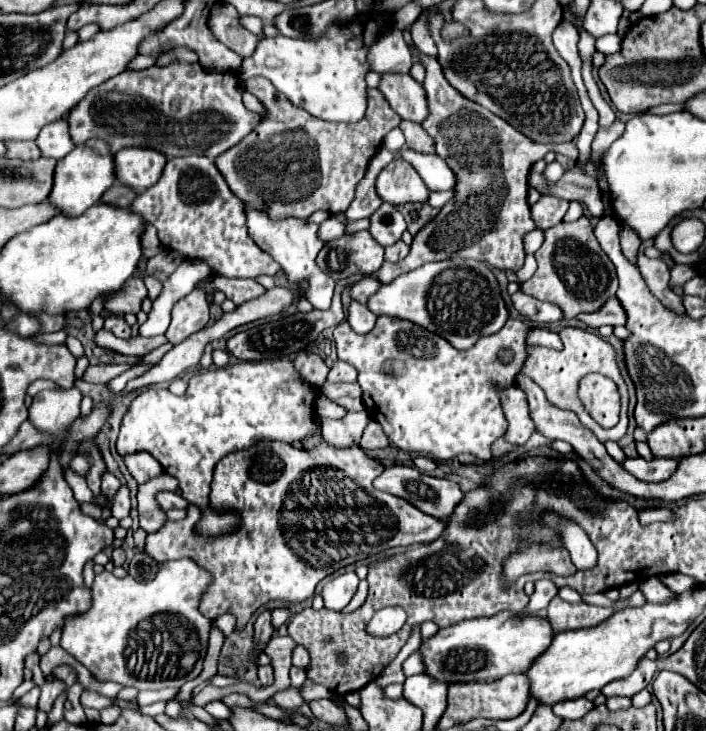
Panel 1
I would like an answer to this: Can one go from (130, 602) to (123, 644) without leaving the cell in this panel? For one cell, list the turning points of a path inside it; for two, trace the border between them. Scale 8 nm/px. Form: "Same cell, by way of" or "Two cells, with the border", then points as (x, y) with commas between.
Same cell, by way of (122, 624)

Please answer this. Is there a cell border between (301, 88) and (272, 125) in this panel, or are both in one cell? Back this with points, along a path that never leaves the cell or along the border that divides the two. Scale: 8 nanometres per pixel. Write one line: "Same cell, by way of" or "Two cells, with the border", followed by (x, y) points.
Two cells, with the border (260, 77), (270, 80), (270, 83), (282, 95), (285, 95), (291, 104), (306, 110), (315, 118), (326, 121)

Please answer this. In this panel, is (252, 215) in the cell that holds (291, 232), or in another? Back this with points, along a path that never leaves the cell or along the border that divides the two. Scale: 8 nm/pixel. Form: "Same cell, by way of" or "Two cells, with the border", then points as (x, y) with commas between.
Same cell, by way of (292, 227), (282, 229)

